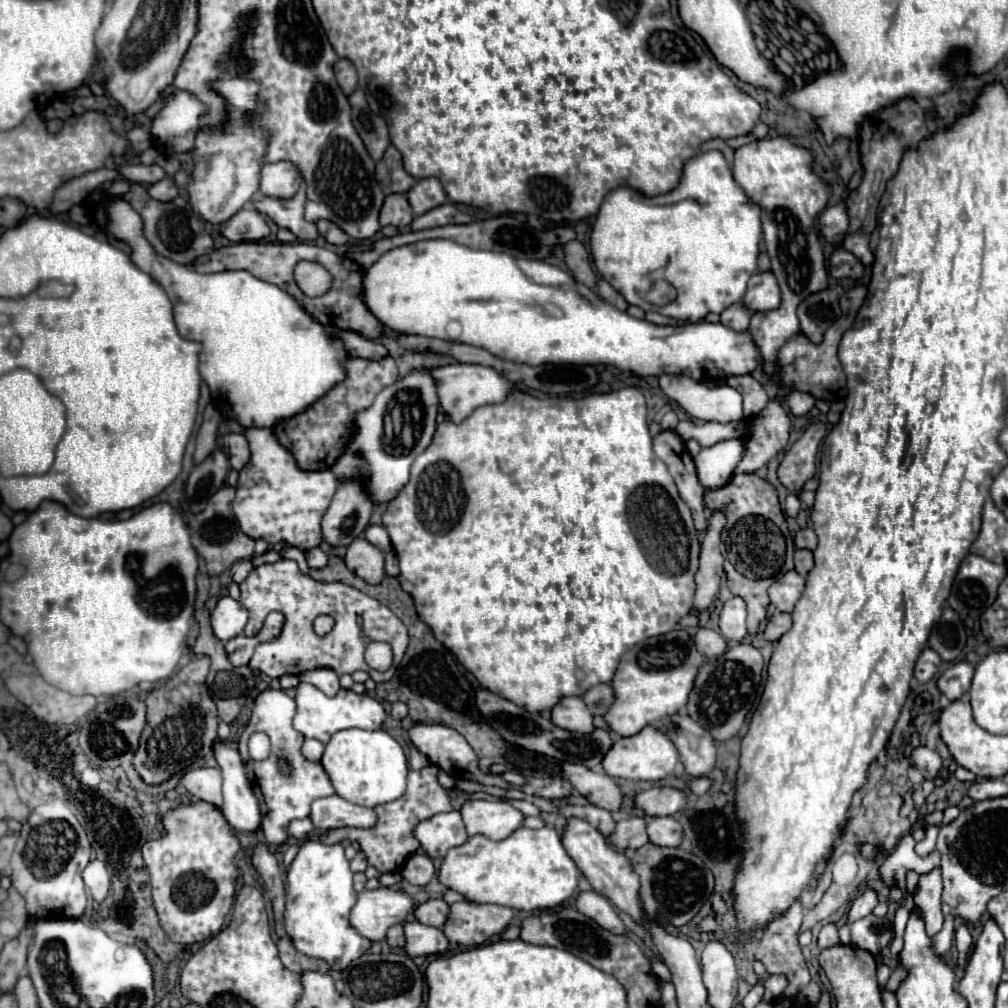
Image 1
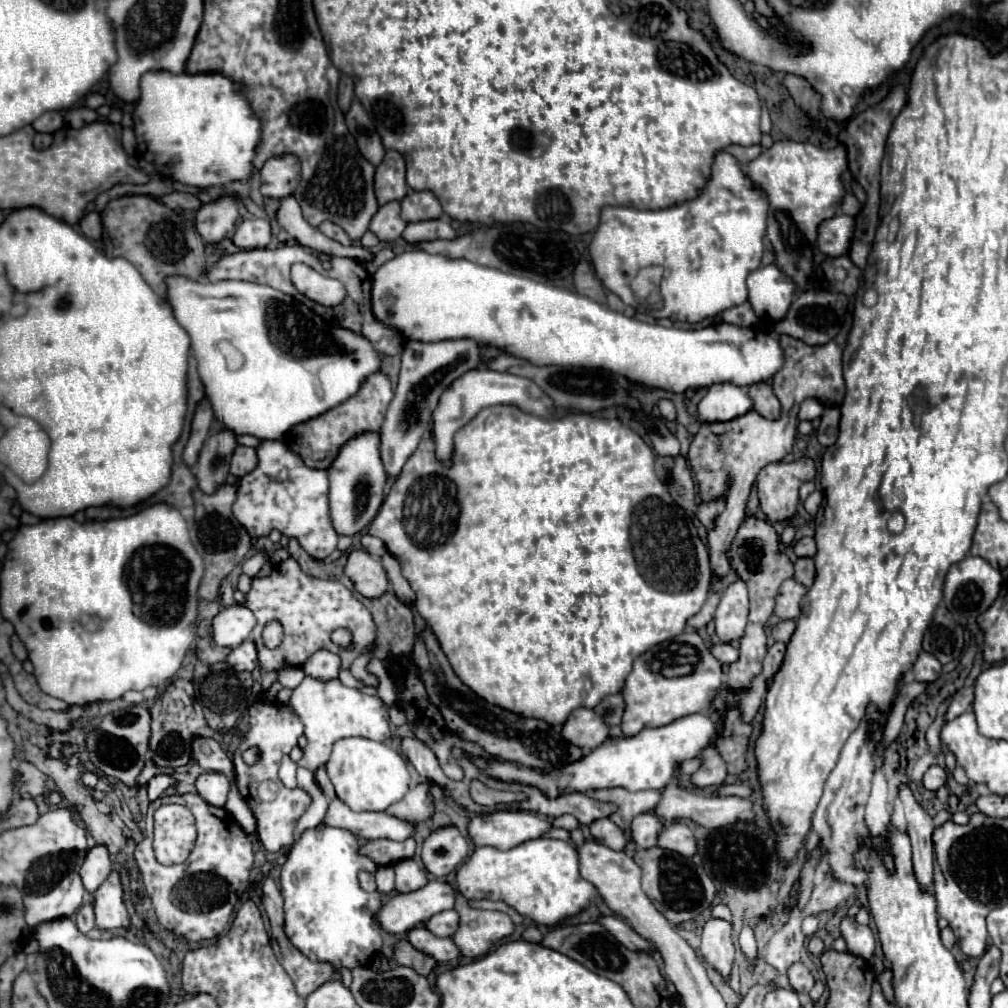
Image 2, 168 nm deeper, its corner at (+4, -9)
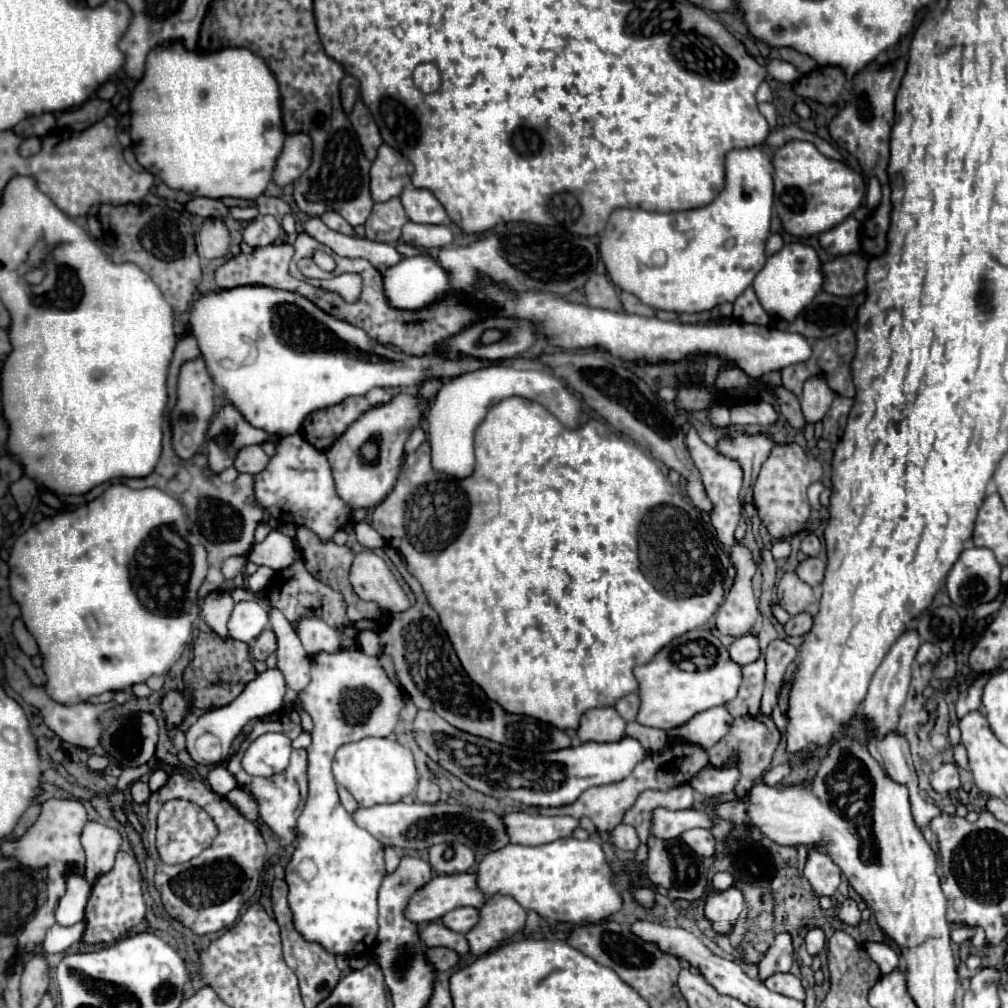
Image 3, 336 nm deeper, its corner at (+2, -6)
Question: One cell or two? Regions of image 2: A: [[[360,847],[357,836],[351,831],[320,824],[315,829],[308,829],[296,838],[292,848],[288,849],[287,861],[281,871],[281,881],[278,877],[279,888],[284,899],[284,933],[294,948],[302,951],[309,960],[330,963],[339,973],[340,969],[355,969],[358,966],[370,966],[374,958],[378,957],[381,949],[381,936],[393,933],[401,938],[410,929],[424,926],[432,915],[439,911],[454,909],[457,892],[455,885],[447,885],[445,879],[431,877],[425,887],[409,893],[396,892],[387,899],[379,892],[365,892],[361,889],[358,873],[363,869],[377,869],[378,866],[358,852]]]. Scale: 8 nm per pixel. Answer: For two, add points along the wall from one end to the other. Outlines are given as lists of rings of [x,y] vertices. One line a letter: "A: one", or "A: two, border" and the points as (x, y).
A: two, border (384, 901), (373, 917), (378, 927), (384, 933)

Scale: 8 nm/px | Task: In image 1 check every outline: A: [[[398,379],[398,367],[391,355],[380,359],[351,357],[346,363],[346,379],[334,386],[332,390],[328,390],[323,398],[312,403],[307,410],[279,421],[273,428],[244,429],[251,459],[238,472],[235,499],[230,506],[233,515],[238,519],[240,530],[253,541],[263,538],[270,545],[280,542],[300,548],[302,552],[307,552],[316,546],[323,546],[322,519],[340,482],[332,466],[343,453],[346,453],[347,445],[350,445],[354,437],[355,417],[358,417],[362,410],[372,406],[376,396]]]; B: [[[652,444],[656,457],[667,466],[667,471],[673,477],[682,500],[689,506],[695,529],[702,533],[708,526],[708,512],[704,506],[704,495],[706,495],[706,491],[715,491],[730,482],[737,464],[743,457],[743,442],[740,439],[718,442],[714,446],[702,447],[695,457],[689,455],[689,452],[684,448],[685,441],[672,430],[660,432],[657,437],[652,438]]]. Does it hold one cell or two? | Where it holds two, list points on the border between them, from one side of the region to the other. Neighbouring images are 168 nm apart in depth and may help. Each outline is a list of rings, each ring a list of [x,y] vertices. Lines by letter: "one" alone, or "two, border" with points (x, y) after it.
A: two, border (273, 428), (274, 435), (278, 441), (292, 453), (300, 467), (310, 470), (331, 469)
B: two, border (694, 457), (696, 478), (706, 490)

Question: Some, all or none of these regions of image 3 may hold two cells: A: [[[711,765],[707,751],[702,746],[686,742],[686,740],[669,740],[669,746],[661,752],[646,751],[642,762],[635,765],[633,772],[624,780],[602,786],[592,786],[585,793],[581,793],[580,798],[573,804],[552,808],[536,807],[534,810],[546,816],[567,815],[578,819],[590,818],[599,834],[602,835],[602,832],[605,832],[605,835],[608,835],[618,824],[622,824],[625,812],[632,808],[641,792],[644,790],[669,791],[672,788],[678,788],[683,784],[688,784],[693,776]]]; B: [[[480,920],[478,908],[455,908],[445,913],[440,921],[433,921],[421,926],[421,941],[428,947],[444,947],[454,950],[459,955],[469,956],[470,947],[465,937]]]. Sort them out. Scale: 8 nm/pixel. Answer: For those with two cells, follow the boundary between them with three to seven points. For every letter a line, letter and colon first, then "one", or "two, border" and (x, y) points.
A: one
B: two, border (440, 920), (447, 927), (455, 931), (461, 931), (464, 934)

